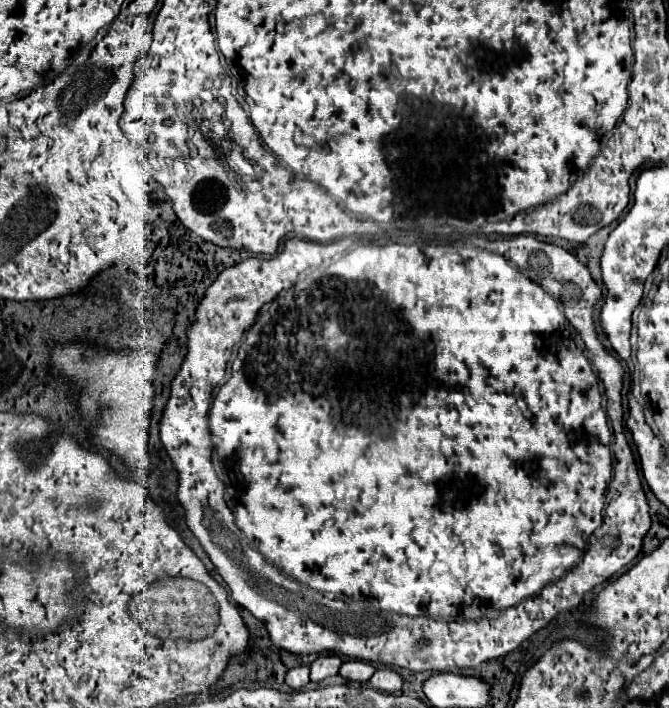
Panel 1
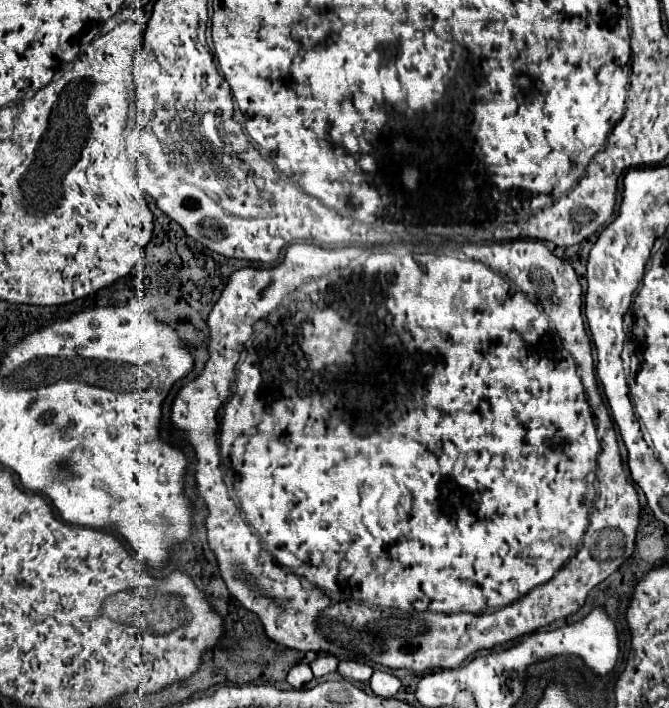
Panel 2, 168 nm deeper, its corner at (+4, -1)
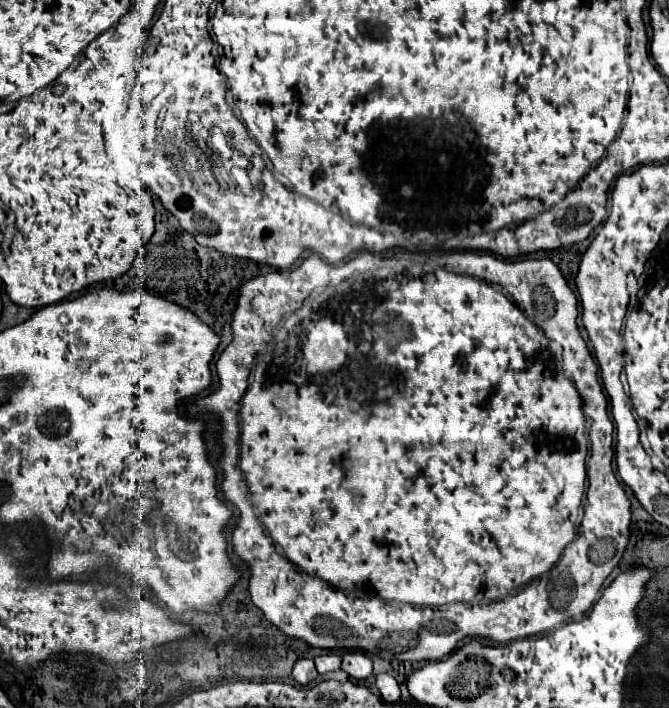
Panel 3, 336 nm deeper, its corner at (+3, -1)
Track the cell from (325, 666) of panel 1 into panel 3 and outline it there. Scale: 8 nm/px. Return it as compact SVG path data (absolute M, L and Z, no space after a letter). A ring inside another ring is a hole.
M337 654L317 656L317 658L315 658L315 666L317 666L317 672L319 672L319 674L339 670L339 666L341 666L341 656L337 656Z

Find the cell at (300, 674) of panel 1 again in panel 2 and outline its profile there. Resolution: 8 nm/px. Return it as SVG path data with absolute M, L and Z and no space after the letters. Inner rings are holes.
M296 664L290 672L288 672L288 678L286 682L292 686L292 688L304 688L310 680L312 680L312 670L308 664Z

